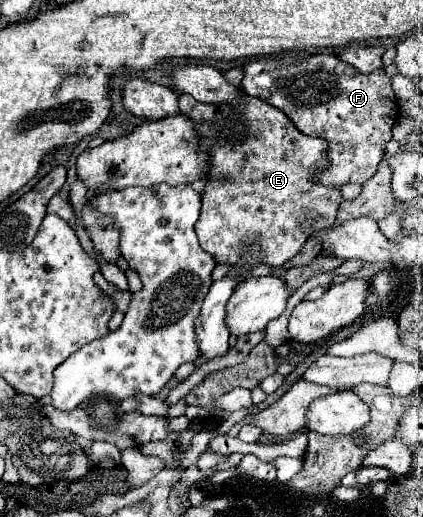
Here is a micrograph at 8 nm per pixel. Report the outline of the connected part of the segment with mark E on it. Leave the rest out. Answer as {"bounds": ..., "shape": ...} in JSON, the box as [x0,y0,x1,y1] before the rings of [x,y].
{"bounds":[179,95,341,267],"shape":[[[179,95],[179,113],[195,125],[199,151],[209,155],[209,173],[201,193],[203,209],[199,221],[195,223],[195,233],[201,247],[213,255],[215,261],[235,265],[243,253],[243,239],[249,235],[259,235],[263,245],[263,263],[281,267],[295,257],[307,241],[303,219],[321,215],[323,225],[331,225],[331,221],[335,221],[341,193],[337,187],[323,187],[323,183],[315,181],[319,171],[329,165],[327,141],[299,133],[299,129],[295,129],[289,117],[279,109],[247,95],[243,95],[243,109],[235,109],[235,105],[201,105],[191,95]]]}

